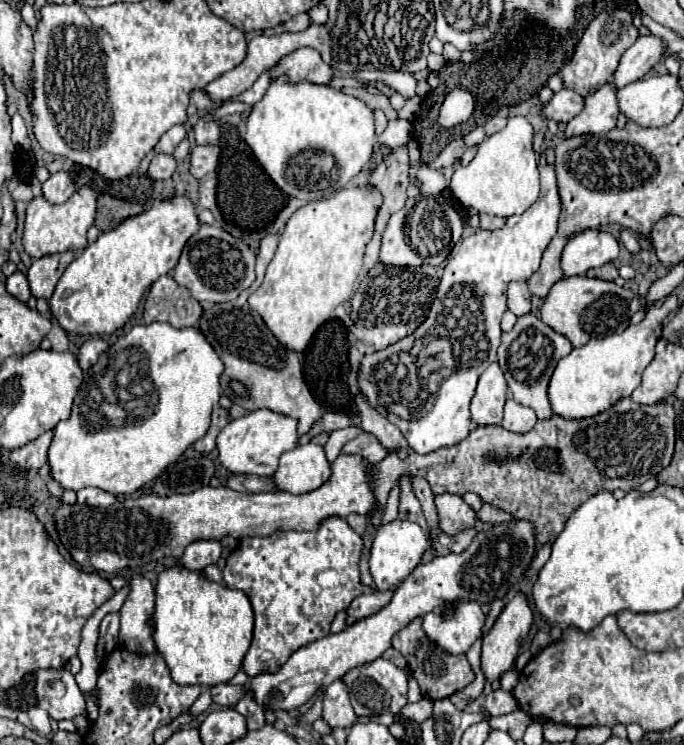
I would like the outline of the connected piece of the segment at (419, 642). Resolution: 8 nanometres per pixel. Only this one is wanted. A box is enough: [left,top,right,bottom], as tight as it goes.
[391,619,475,699]

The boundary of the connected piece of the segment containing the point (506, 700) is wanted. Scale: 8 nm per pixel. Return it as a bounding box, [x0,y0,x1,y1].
[485,689,517,715]

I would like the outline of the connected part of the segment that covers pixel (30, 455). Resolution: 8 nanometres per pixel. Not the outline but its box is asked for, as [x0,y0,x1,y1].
[11,431,53,469]

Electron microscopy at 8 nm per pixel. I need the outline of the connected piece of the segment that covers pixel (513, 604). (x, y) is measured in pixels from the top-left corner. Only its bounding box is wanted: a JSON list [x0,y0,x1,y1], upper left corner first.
[481,593,533,681]

